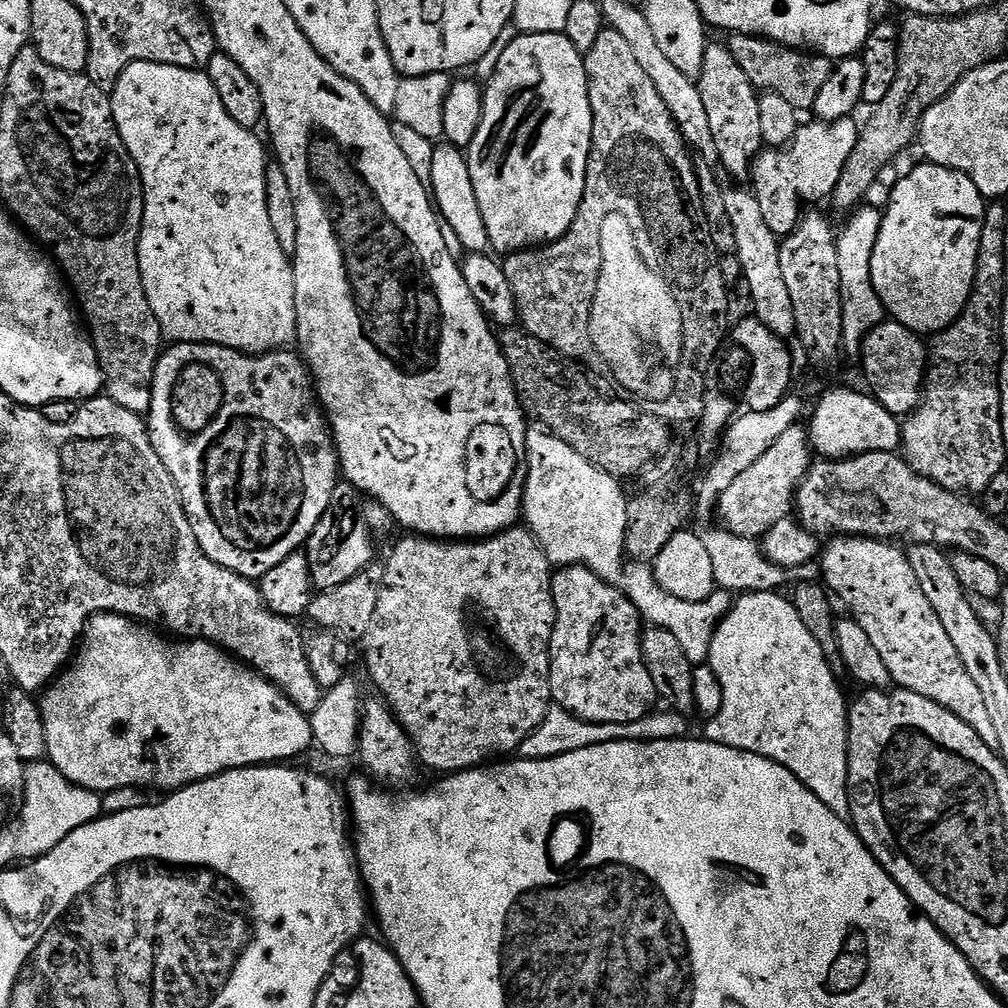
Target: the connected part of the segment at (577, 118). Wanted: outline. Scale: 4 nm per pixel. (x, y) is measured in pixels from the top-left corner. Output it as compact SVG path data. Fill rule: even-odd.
M558 32L517 35L505 45L496 73L492 80L486 84L483 94L484 117L478 126L478 134L474 134L474 142L466 150L466 155L470 178L474 182L474 194L478 198L478 210L482 210L482 222L486 226L491 251L493 253L504 252L503 254L523 252L562 238L566 234L566 230L570 230L584 197L586 170L591 150L592 114L588 97L588 75L584 69L584 56L578 50L574 50L572 43Z

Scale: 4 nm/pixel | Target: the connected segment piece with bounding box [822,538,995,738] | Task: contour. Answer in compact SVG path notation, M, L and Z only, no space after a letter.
M836 538L832 542L822 552L823 583L839 603L841 600L852 611L849 612L851 619L866 630L882 662L886 662L886 670L890 670L892 684L938 702L938 706L962 718L979 736L992 738L995 730L982 693L966 672L949 634L922 594L907 555L899 552L896 549L899 547L892 542L867 538Z

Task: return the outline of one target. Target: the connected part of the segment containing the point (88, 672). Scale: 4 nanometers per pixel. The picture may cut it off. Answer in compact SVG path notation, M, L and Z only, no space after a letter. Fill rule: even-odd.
M101 612L92 617L84 629L82 643L78 648L78 655L71 665L72 672L65 671L39 697L40 713L44 719L44 737L48 747L47 759L64 777L78 786L88 788L91 792L103 794L113 792L119 788L168 788L164 790L179 790L190 784L197 784L199 780L208 780L231 768L251 768L253 766L272 766L277 762L292 762L295 756L300 756L309 747L313 747L311 719L280 688L276 688L265 676L253 672L247 664L236 659L235 656L224 651L209 640L190 640L187 638L167 638L163 640L155 636L151 627L137 622L127 616L118 616L111 612Z

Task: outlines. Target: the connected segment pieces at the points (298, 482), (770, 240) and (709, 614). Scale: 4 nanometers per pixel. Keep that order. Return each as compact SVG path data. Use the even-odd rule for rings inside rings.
M176 342L168 347L165 347L163 351L161 351L160 361L156 363L156 372L152 375L152 405L150 406L148 413L146 413L146 416L154 416L154 426L166 424L166 426L158 426L158 430L166 430L166 432L160 432L161 434L166 434L166 446L156 448L156 453L164 454L164 456L166 456L164 465L170 474L170 478L174 482L176 491L180 493L180 501L184 507L186 518L190 522L192 528L200 530L196 533L196 541L199 542L200 549L203 550L203 552L205 552L205 554L207 554L218 566L222 566L231 572L236 572L238 575L244 577L245 580L253 582L259 581L260 577L266 574L266 570L274 570L274 566L278 566L278 562L285 560L291 552L303 549L305 547L303 544L306 543L307 540L309 543L314 526L318 526L322 514L333 503L332 491L336 488L336 476L338 480L338 457L336 455L332 433L329 425L326 423L322 405L316 394L312 374L308 370L308 365L304 363L303 359L301 359L295 351L292 353L292 350L277 350L271 353L270 360L272 360L273 366L276 368L284 368L280 372L280 384L276 384L272 388L272 408L276 411L272 416L272 428L260 428L260 420L264 420L268 416L266 409L252 408L252 404L248 400L229 399L224 403L219 414L219 419L221 421L228 421L226 421L225 424L220 424L221 421L219 419L212 420L210 422L210 430L201 428L196 440L186 442L186 440L182 440L182 434L178 434L178 432L174 430L174 425L177 424L177 422L170 422L170 416L168 416L168 408L174 404L174 400L172 400L174 386L176 386L176 384L182 384L182 378L186 376L186 372L192 372L196 368L209 368L210 370L216 371L217 368L220 372L228 371L229 378L232 379L234 383L240 384L244 380L244 372L260 372L263 370L264 364L260 361L263 359L257 358L255 355L241 354L231 348L223 348L217 344L181 344ZM203 528L232 528L232 532L203 532Z
M744 186L729 187L724 193L726 210L730 213L730 223L734 225L734 238L738 241L738 260L744 271L742 280L752 291L752 308L755 319L761 320L774 334L785 338L796 336L794 322L794 302L790 299L790 289L782 275L781 241L776 240L777 233L762 215L762 206L752 190Z
M529 427L526 434L526 462L528 463L528 477L524 483L524 506L522 520L538 546L546 554L549 564L553 566L567 566L582 564L591 572L597 572L608 584L613 584L621 592L625 592L634 603L641 617L651 627L665 628L678 638L686 658L694 666L705 663L710 654L710 642L714 638L716 628L724 621L724 616L734 607L734 596L730 591L717 590L702 602L686 602L682 598L674 598L666 590L660 588L656 580L655 571L644 562L626 563L624 539L626 538L626 510L629 497L624 496L620 489L621 481L615 476L606 474L598 466L594 466L578 450L566 446L551 432L539 427Z

